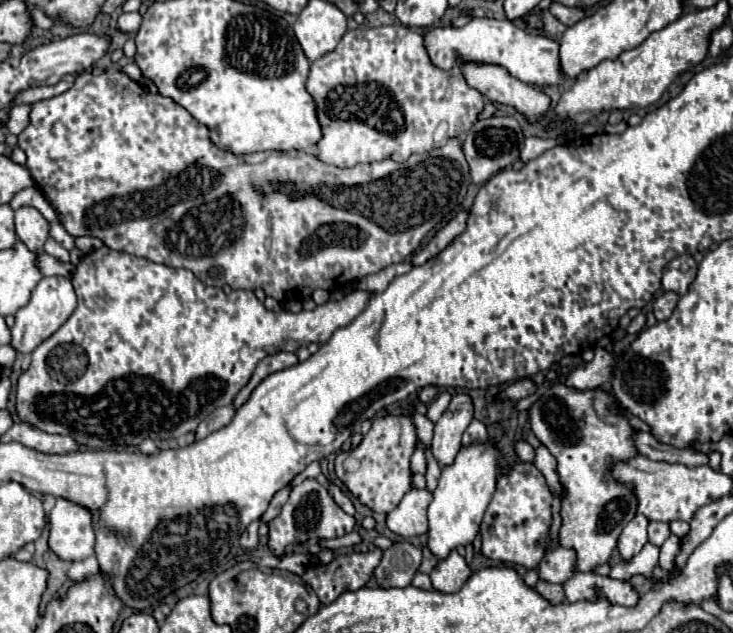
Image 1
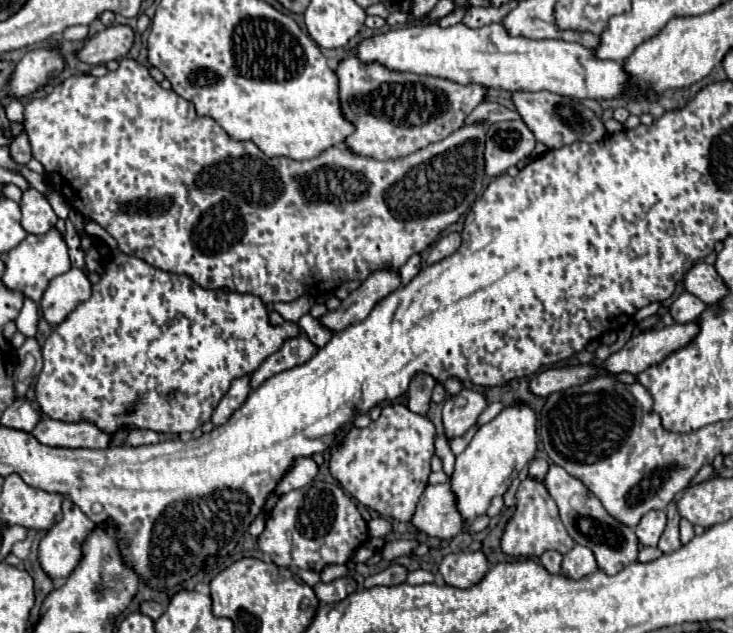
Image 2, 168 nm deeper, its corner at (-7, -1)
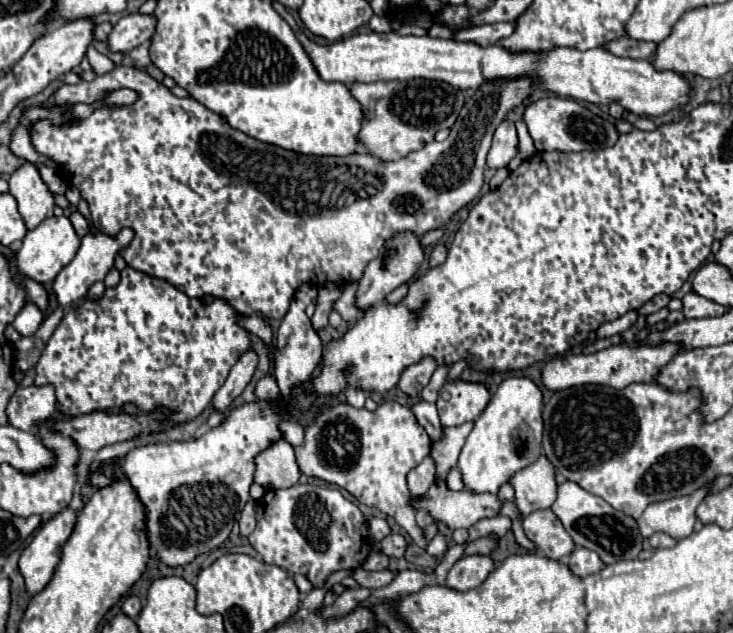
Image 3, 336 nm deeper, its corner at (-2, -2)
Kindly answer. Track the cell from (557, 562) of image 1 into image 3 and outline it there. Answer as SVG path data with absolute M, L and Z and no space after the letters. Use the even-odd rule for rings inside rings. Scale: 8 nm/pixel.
M575 547L575 551L569 557L569 569L579 575L579 577L587 577L591 573L597 573L605 567L605 563L601 561L601 557L585 547Z

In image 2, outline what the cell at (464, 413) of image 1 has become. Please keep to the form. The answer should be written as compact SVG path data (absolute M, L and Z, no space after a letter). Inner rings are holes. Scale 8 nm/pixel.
M463 388L458 394L464 396L468 400L468 404L464 408L458 408L455 404L455 396L449 396L444 403L442 410L442 424L444 434L450 438L458 438L464 436L466 430L476 424L478 416L482 414L482 410L486 408L486 398L480 392Z

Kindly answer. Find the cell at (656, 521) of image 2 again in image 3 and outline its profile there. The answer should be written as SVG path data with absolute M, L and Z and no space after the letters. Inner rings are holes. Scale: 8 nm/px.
M699 489L685 497L665 499L659 503L651 503L645 513L637 519L641 535L649 537L657 531L671 535L673 539L685 539L693 533L693 525L697 521L695 509L705 497L707 489Z

